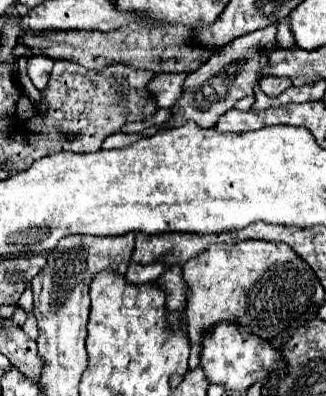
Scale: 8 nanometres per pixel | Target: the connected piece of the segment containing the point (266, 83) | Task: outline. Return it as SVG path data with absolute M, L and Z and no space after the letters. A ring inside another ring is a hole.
M264 77L260 81L260 89L268 95L268 97L278 97L280 93L284 93L288 87L292 85L292 81L288 81L288 77Z

